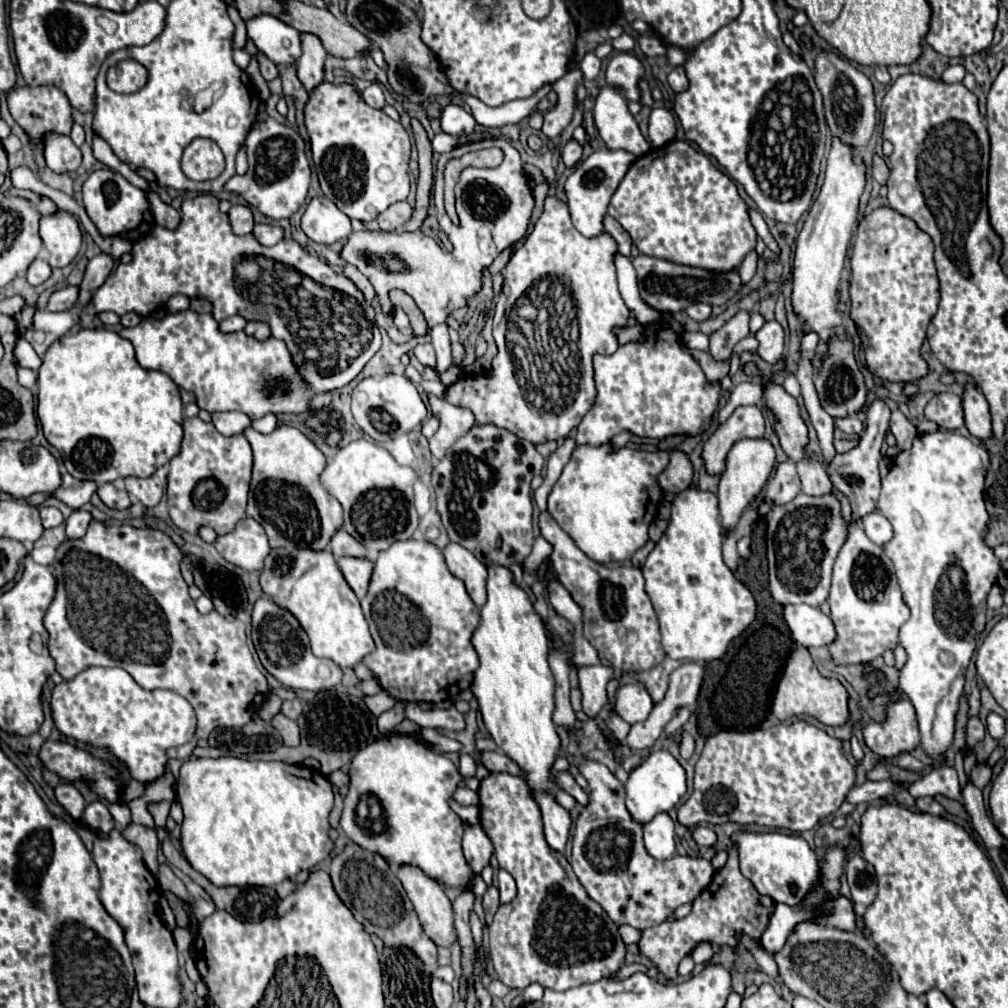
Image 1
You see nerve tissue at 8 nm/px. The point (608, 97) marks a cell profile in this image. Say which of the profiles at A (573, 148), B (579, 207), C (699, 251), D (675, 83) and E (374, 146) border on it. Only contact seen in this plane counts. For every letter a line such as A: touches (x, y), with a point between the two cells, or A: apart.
A: apart
B: touches (619, 150)
C: touches (644, 153)
D: apart
E: apart

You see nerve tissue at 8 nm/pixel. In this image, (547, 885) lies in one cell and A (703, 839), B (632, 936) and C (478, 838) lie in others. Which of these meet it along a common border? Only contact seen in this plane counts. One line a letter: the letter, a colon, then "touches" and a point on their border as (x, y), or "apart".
A: apart
B: touches (620, 936)
C: touches (488, 837)

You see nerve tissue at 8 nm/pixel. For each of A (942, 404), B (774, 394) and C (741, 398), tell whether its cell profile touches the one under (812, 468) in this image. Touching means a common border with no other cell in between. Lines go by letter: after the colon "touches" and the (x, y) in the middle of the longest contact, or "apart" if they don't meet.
A: apart
B: touches (804, 459)
C: apart

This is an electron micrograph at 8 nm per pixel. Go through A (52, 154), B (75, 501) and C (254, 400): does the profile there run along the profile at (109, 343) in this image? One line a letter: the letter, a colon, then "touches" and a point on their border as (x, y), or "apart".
A: apart
B: touches (81, 479)
C: touches (146, 367)

